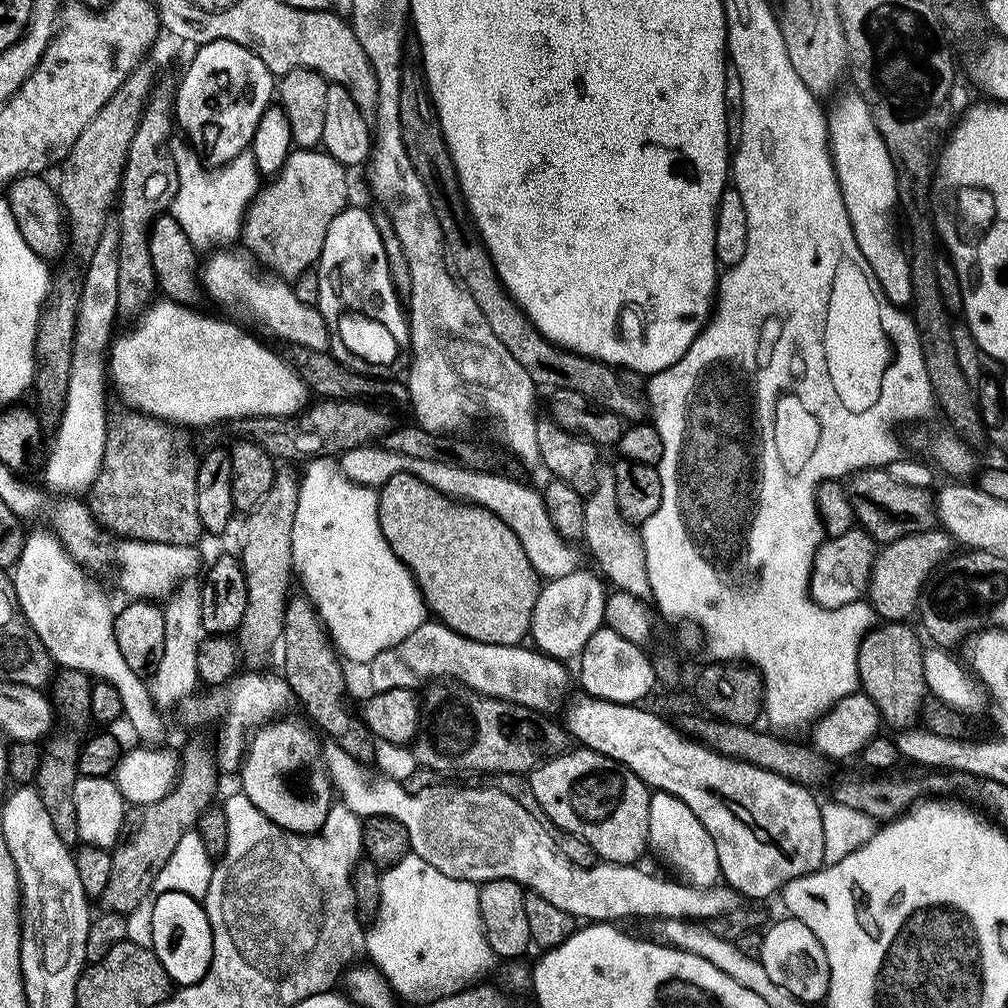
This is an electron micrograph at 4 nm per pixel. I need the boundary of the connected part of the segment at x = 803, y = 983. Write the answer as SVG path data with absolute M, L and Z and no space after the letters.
M795 918L783 919L770 925L763 933L758 961L770 983L777 984L782 991L789 992L804 1004L819 1005L830 986L830 962L826 962L826 950L822 942L814 938L814 930L810 930L810 926Z

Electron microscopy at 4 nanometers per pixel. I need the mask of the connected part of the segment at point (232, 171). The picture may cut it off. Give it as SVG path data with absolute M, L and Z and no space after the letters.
M176 142L172 144L172 157L178 170L178 194L170 206L170 214L178 222L183 239L200 248L207 244L228 246L233 243L231 240L239 241L245 212L258 191L258 173L251 154L235 156L228 164L209 170L191 144Z

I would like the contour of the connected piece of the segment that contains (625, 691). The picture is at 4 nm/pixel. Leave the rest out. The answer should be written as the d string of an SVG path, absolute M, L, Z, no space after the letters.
M601 626L578 656L580 662L580 684L585 693L597 700L609 700L615 704L639 705L657 687L653 657L644 653L641 645L622 638L614 630Z

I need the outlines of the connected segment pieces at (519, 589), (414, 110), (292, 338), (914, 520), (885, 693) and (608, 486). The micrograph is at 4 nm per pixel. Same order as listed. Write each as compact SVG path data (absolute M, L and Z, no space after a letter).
M399 472L394 474L394 478L390 478L385 484L379 485L378 522L382 526L382 534L386 538L390 550L394 550L396 557L412 571L412 575L416 577L416 585L420 587L420 593L424 595L427 611L439 623L445 624L450 630L454 630L466 638L474 638L478 642L490 642L491 644L520 644L523 641L523 636L529 635L534 606L538 602L542 580L536 575L530 558L526 558L526 550L522 550L522 542L518 542L514 530L510 530L510 526L506 526L506 522L502 522L502 518L498 518L490 510L480 508L477 504L451 500L438 490L434 490L426 482L414 478L409 472Z
M405 63L402 74L402 98L400 99L400 121L402 122L402 142L406 146L406 154L410 154L410 162L414 170L418 170L418 178L422 178L422 186L426 186L426 194L430 194L430 202L438 214L438 226L442 226L444 235L444 257L452 267L457 280L470 290L470 298L478 302L478 310L490 322L490 330L498 337L498 342L514 354L516 361L530 374L530 378L538 386L544 384L548 390L561 388L574 390L590 403L596 403L606 411L623 417L628 422L644 422L649 419L650 407L647 399L636 392L631 392L620 381L621 373L611 364L603 364L589 356L577 352L569 352L566 348L559 348L544 337L530 322L523 308L516 305L504 290L504 284L498 278L494 262L490 254L475 235L474 225L464 207L464 197L460 195L460 180L456 177L454 158L448 149L440 119L436 113L436 106L432 103L432 94L428 91L427 83L421 69Z
M220 248L210 255L200 273L200 284L203 291L231 317L242 320L242 317L261 324L280 342L298 343L304 347L327 349L328 328L319 307L298 302L291 283L287 279L265 274L255 263L253 257L245 251L235 248Z
M861 468L851 480L850 499L855 523L873 540L887 542L896 540L899 536L927 532L933 527L934 496L929 489L897 482L890 478L890 474L884 468Z
M892 622L873 627L860 643L859 687L878 706L883 723L899 730L913 727L921 719L924 711L924 702L929 695L928 683L924 677L925 649L920 648L919 631L916 633L908 624L888 623Z
M599 469L596 477L596 486L591 493L585 497L583 508L583 543L586 542L589 550L592 552L593 558L596 560L597 569L601 575L611 584L615 589L633 594L639 600L647 601L651 597L650 584L648 580L648 570L646 570L646 558L644 543L641 542L639 529L629 523L629 521L622 514L618 508L617 486L614 482L614 476L611 469Z

